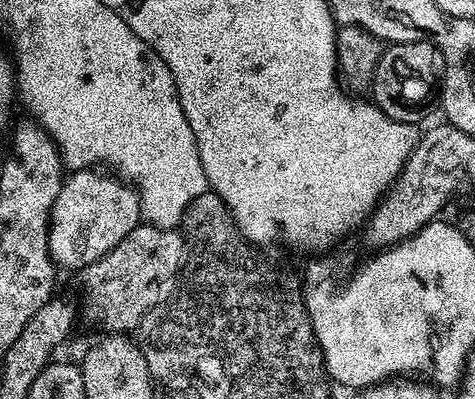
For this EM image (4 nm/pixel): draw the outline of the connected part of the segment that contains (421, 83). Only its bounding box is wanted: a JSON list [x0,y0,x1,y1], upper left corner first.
[371,38,445,125]

